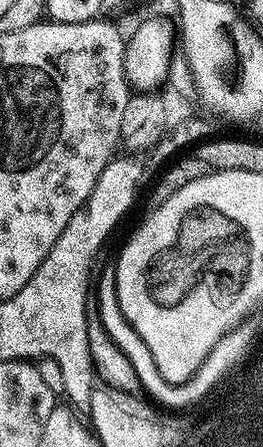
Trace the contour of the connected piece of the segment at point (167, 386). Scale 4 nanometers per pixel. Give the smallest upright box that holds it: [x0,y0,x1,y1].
[95,261,199,409]

